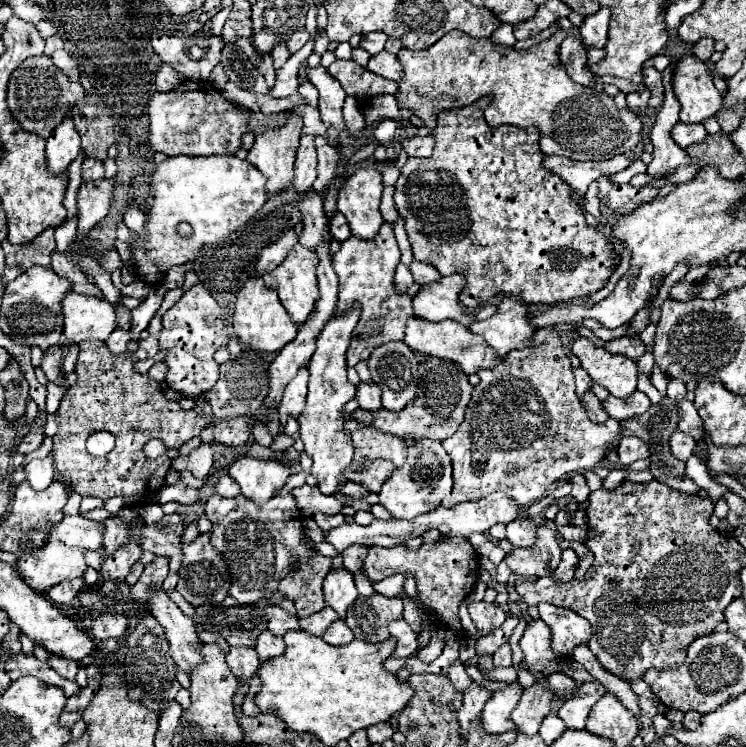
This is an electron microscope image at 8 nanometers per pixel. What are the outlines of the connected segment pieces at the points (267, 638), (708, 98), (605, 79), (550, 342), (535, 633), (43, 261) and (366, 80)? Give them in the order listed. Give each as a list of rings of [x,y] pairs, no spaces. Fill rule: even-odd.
[[[264,630],[258,636],[256,646],[254,646],[254,650],[258,652],[258,656],[260,656],[262,662],[268,660],[268,658],[274,658],[274,656],[280,656],[284,652],[284,648],[286,648],[284,640],[278,638],[278,636],[272,636],[272,632],[268,632],[268,630]]]
[[[684,54],[672,62],[672,88],[680,102],[680,120],[686,124],[704,122],[722,106],[722,94],[714,86],[708,62],[694,54]]]
[[[610,75],[602,76],[602,78],[596,78],[596,82],[602,82],[603,84],[613,84],[625,94],[628,94],[634,91],[640,92],[640,88],[646,88],[644,84],[634,84],[630,82],[629,80],[610,76]]]
[[[540,328],[532,336],[532,344],[522,350],[508,352],[496,368],[480,370],[480,384],[474,386],[472,400],[466,408],[466,418],[460,424],[458,432],[446,438],[442,444],[454,466],[454,490],[442,502],[446,508],[452,508],[462,502],[480,500],[490,492],[504,492],[518,506],[528,506],[544,498],[554,482],[558,482],[566,472],[588,470],[606,458],[608,452],[616,452],[620,436],[620,422],[608,420],[606,424],[594,424],[582,412],[580,398],[576,396],[574,376],[572,376],[570,358],[566,356],[558,330]]]
[[[542,620],[530,622],[518,644],[524,652],[524,664],[532,674],[544,672],[550,666],[550,662],[560,660],[552,652],[552,632]]]
[[[46,228],[32,242],[8,250],[6,270],[4,270],[4,282],[14,280],[16,276],[20,276],[24,270],[28,270],[34,264],[40,264],[40,266],[48,266],[50,268],[50,262],[52,262],[50,256],[56,250],[54,230],[56,228]]]
[[[336,60],[326,68],[344,88],[348,96],[356,96],[356,100],[364,102],[378,94],[394,94],[396,82],[386,80],[368,68],[360,66],[354,60]]]

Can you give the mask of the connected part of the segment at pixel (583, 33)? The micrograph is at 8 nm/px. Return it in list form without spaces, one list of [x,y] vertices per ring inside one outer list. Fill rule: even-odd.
[[[600,6],[600,10],[592,16],[586,16],[580,26],[580,38],[584,48],[604,48],[608,40],[608,20],[610,10]]]

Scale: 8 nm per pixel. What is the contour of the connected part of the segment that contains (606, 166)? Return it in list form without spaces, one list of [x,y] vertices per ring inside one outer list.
[[[626,154],[614,156],[612,160],[604,160],[604,162],[594,162],[594,160],[578,162],[566,156],[544,156],[544,168],[560,176],[570,188],[578,190],[580,194],[586,194],[592,180],[600,176],[608,176],[612,172],[620,172],[630,164],[632,160]]]

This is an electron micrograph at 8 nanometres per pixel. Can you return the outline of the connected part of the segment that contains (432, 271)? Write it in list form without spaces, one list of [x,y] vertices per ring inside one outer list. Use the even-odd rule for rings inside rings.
[[[412,262],[410,264],[410,270],[412,270],[412,276],[414,276],[414,282],[418,282],[420,286],[428,284],[428,282],[436,282],[440,278],[438,270],[430,264],[424,264],[424,262]]]

